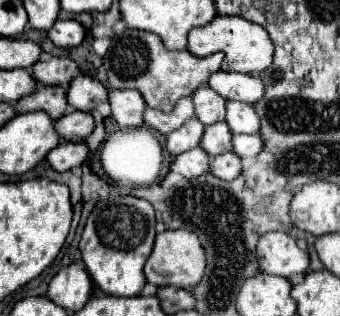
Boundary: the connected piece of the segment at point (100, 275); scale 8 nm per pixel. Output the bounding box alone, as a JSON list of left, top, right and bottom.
[79,195,155,297]

